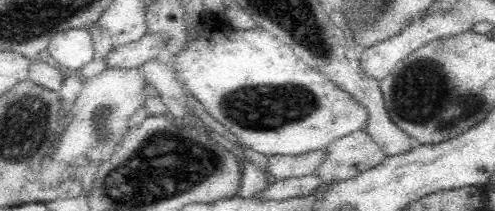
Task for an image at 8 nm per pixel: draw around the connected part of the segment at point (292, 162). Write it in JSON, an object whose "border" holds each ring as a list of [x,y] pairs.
{"border":[[[325,149],[309,152],[301,156],[271,156],[267,158],[270,180],[311,175],[327,158]]]}

